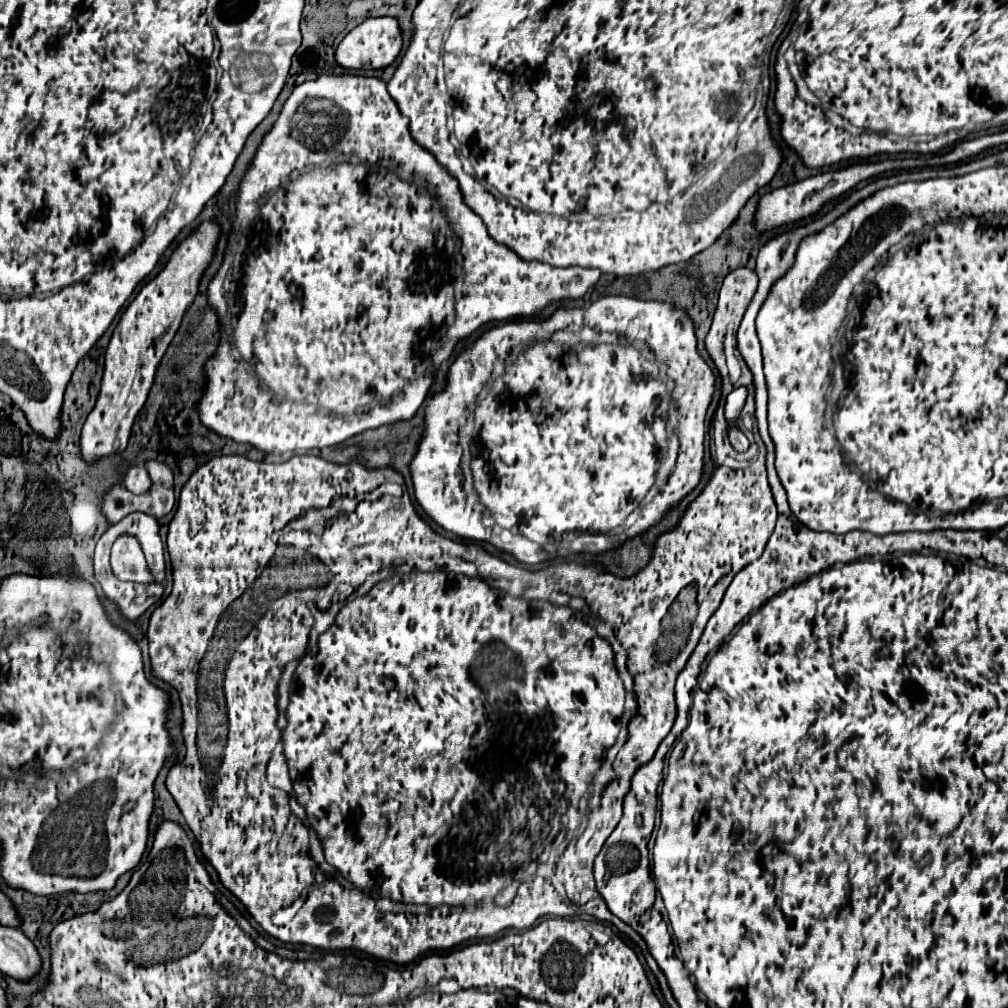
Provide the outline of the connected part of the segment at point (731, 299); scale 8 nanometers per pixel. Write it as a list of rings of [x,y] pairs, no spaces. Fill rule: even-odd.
[[[736,268],[732,270],[720,288],[718,308],[714,312],[714,324],[728,322],[726,332],[736,330],[754,292],[758,286],[758,276],[750,268]]]

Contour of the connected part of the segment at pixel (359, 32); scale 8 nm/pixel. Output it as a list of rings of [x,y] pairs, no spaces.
[[[368,18],[366,22],[362,22],[344,36],[344,40],[338,44],[334,52],[334,60],[338,66],[348,70],[380,70],[396,60],[400,48],[402,48],[402,36],[400,26],[394,18]]]

